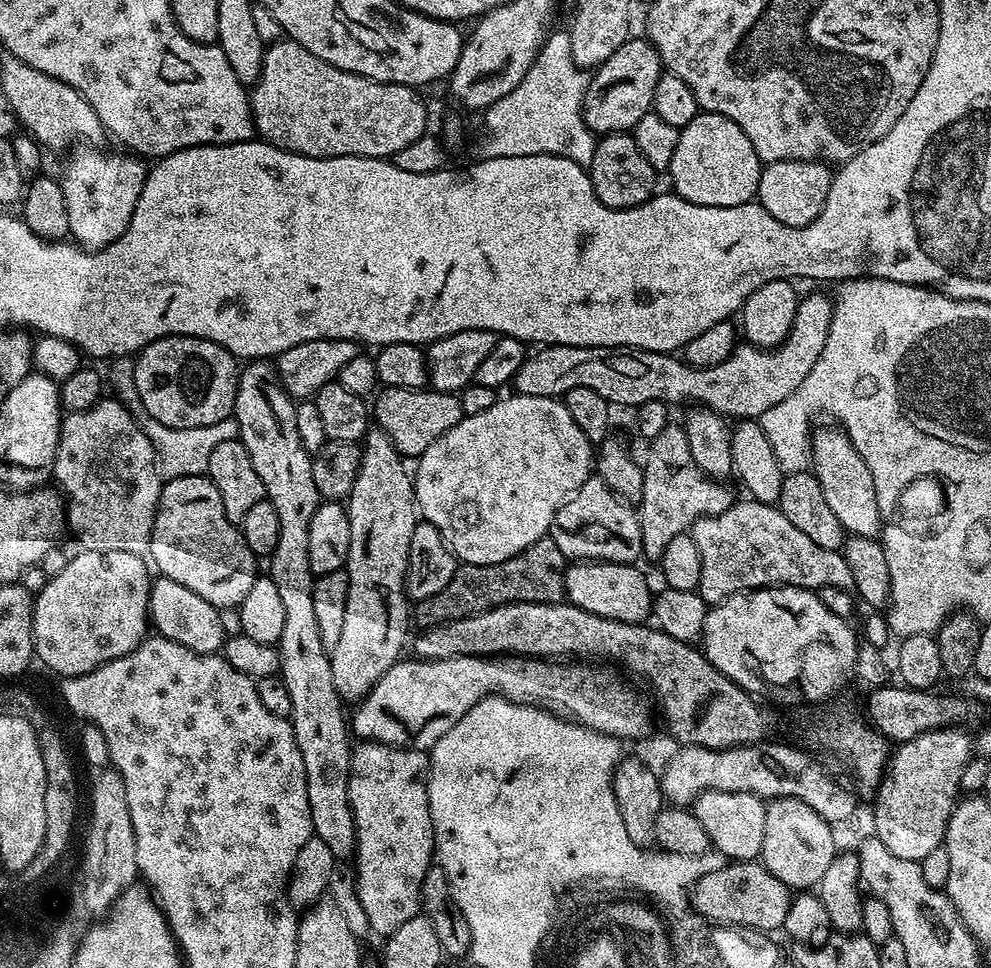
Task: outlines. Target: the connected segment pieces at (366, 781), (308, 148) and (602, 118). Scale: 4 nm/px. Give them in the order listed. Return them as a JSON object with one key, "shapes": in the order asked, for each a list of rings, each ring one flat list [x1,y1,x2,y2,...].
{"shapes":[[[360,742,352,749,352,765,348,775,348,797,352,807,352,816,354,817,354,826,356,827,356,851,354,861,356,860,356,900,360,903,360,908,364,911,364,920,380,935,380,938,387,938,398,930,410,918,414,918,421,911,420,891,422,882,426,878,428,869,433,867,434,853,436,850,436,839,434,838,434,826,430,818,430,806,428,805,428,785,425,780,425,772,430,763,429,757,423,752,415,752,413,748,392,748,388,744,373,744,371,742]],[[281,38,265,47,260,76,250,88,254,132,275,148,323,160,331,156,390,158,425,135,428,112,416,92,419,91,407,84,383,84,353,72,338,70,338,66,330,66,330,62,322,62,322,58,310,54,306,46]],[[647,38,626,39,591,73,584,95,584,121,588,129,593,134,628,132,642,114,652,111,654,86,658,86,661,75,662,65,656,47]]]}

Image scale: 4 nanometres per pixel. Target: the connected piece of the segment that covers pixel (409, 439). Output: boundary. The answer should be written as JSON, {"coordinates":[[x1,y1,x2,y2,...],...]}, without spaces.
{"coordinates":[[431,387,384,388,374,404,374,424,379,431,390,438,392,445,400,451,401,457,419,458,446,430,450,430,463,420,465,415,460,405,460,397,454,392,438,392]]}

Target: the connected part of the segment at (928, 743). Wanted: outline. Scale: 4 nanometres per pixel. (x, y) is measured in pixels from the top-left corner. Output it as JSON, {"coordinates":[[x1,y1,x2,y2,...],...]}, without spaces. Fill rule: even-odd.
{"coordinates":[[960,726,951,728,939,728,933,732,923,732,914,738,903,741,900,748,891,753,886,765,884,779,880,781,880,787,875,793,876,809,872,812,872,824,874,834,890,850,890,854,898,854,898,858,919,861,930,854,930,850,941,847,944,842,944,831,948,825,948,819,958,799,960,787,960,775,963,768,974,756,974,740,971,735,964,733]]}

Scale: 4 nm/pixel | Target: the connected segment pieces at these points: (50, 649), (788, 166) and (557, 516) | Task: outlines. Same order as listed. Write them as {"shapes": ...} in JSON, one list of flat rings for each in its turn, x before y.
{"shapes":[[[80,550,66,562,58,574,47,577,44,589,34,596,32,606,32,642,35,655,60,678,81,676,114,658,130,654,150,632,148,603,152,589,153,573,144,556,126,550]],[[779,160,764,164,760,169,756,200,787,228,801,228,822,214,833,175,833,169,822,160]],[[593,474,573,496,554,514,550,539,562,550,565,558,572,562,582,560,605,560,615,564,635,565,641,559,642,530,635,507,629,506]]]}

